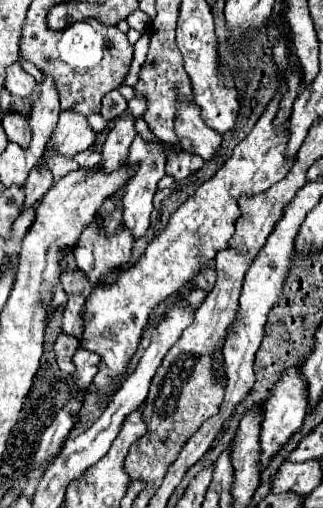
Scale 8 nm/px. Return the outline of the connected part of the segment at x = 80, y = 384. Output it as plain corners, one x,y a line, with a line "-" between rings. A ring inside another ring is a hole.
79,348
73,356
73,364
75,364
75,374
73,374
75,388
77,388
77,394
83,394
89,388
93,376
97,374
99,356
95,352

